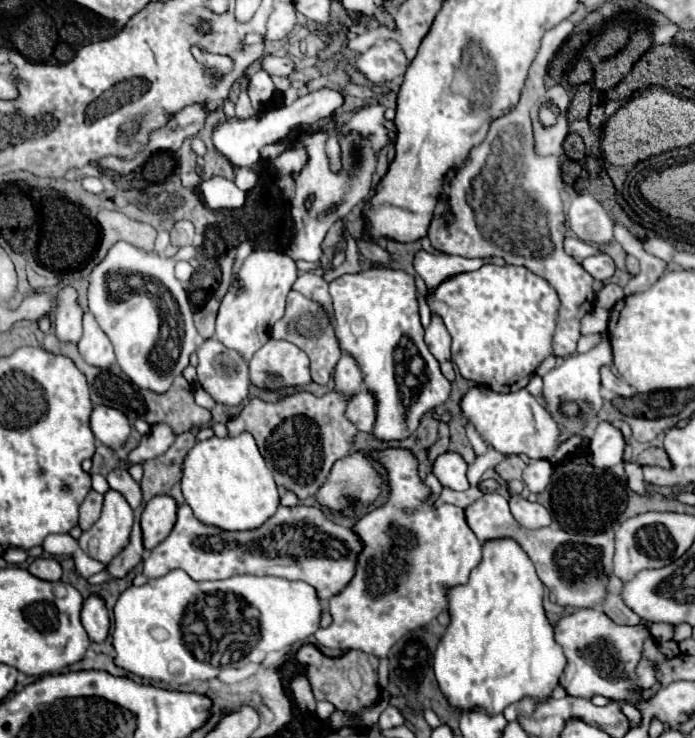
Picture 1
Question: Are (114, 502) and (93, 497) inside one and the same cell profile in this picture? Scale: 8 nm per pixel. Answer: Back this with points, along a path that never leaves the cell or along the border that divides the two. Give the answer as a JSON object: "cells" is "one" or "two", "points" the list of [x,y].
{"cells":"two","points":[[82,531],[91,528],[91,526],[95,524],[95,522],[101,517],[104,495]]}

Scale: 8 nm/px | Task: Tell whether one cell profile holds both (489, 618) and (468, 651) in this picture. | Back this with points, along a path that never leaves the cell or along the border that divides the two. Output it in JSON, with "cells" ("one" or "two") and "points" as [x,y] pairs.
{"cells":"one","points":[[475,632]]}

